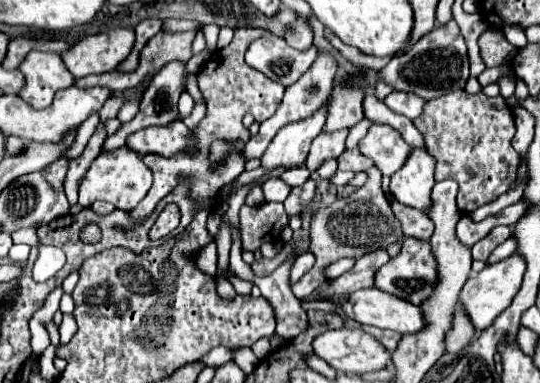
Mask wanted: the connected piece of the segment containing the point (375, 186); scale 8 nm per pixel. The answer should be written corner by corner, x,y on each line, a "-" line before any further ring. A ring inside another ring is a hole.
373,166
367,170
369,180
363,188
357,188
351,196
333,202
321,210
311,210
311,230
309,230
309,252
315,256
315,266
297,282
293,284
293,294
297,298
309,296
313,290
321,288
327,282
325,270
329,264
337,262
339,258
353,256
361,258
363,254
369,254
377,248
387,248
391,242
397,242
403,238
399,220
393,216
391,206
381,190
381,174

